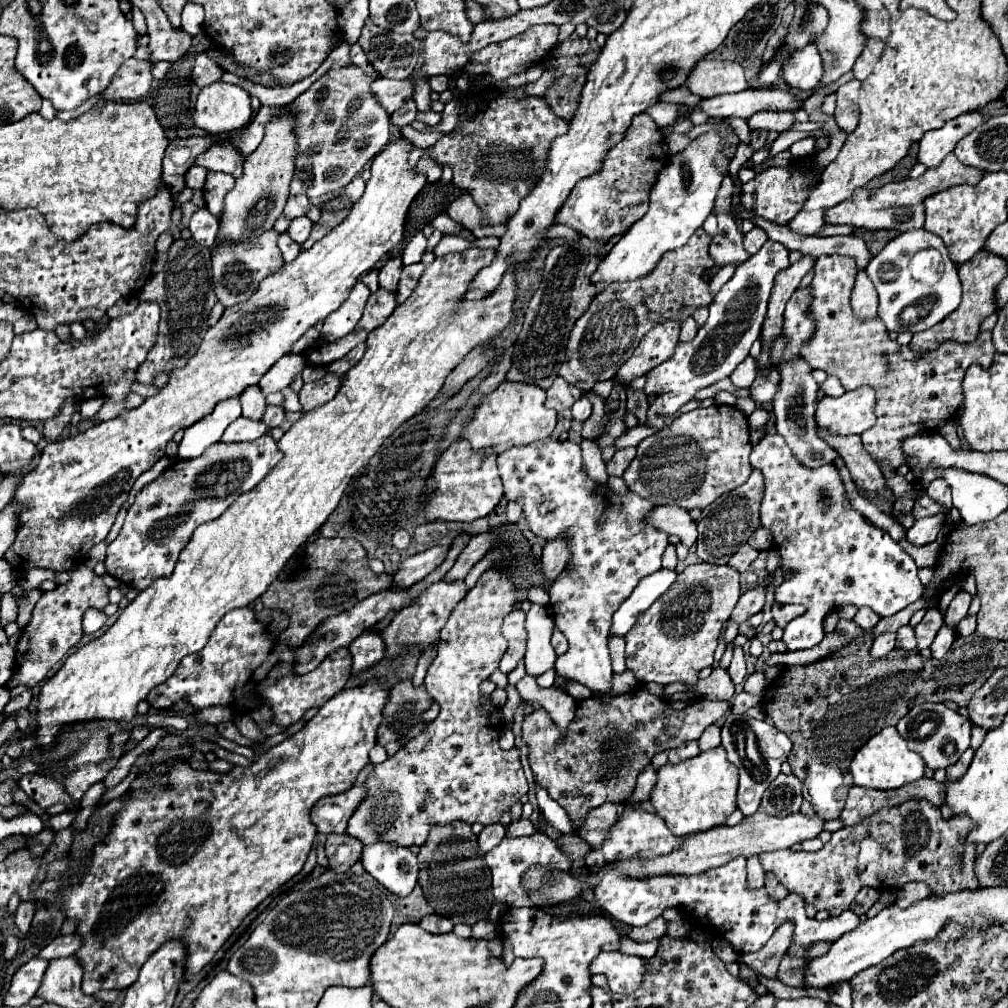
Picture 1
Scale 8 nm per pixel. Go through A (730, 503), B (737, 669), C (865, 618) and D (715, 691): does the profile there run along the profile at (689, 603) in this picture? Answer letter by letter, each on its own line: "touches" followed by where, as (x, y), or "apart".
A: touches (714, 563)
B: apart
C: apart
D: touches (695, 688)

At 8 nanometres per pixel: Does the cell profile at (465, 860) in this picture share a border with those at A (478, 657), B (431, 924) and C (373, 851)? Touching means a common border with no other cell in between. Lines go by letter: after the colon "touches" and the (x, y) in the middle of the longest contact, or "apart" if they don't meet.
A: touches (444, 824)
B: touches (445, 916)
C: touches (419, 868)

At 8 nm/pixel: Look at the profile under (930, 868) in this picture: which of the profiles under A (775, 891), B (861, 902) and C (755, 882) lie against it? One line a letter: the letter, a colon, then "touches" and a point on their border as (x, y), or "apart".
A: touches (778, 881)
B: touches (859, 891)
C: touches (760, 864)

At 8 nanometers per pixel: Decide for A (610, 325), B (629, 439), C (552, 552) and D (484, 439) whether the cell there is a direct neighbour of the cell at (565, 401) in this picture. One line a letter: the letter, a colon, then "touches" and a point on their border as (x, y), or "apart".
A: touches (571, 383)
B: apart
C: apart
D: touches (546, 405)

